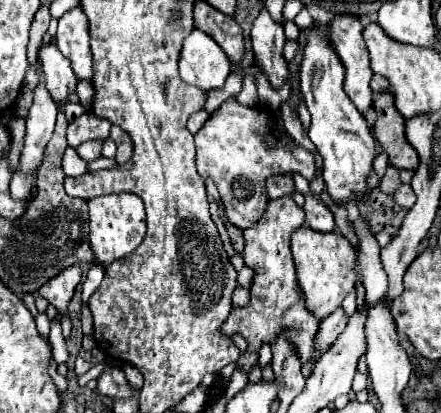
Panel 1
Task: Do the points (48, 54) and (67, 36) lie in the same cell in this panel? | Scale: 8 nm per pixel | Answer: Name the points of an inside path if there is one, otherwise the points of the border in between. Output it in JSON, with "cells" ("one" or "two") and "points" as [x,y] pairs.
{"cells":"two","points":[[55,42],[59,51],[71,62],[71,67],[77,79],[80,80]]}

